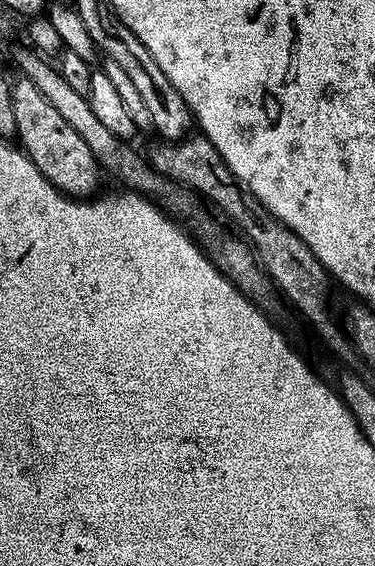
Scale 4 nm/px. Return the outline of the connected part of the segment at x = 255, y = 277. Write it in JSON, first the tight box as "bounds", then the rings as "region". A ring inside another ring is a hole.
{"bounds":[17,49,271,303],"region":[[[24,49],[17,54],[17,62],[21,65],[20,73],[29,78],[31,84],[35,84],[35,88],[39,88],[39,92],[43,92],[43,96],[47,96],[47,100],[51,100],[52,106],[59,111],[59,116],[63,116],[63,120],[67,120],[67,124],[71,124],[71,128],[75,128],[75,132],[79,132],[79,136],[83,136],[87,148],[91,148],[97,165],[101,167],[102,171],[106,175],[114,174],[125,185],[122,187],[145,195],[146,198],[156,202],[166,214],[187,224],[201,249],[237,285],[237,289],[242,294],[246,294],[248,298],[253,299],[254,302],[264,303],[264,298],[268,296],[269,290],[271,291],[271,283],[268,274],[261,269],[249,243],[238,237],[236,233],[233,233],[234,235],[228,234],[216,222],[218,219],[208,209],[205,211],[201,207],[203,205],[202,199],[193,191],[178,186],[176,182],[171,182],[168,178],[164,178],[158,170],[153,169],[146,159],[144,162],[129,147],[131,145],[126,139],[117,138],[111,132],[107,132],[107,128],[97,119],[95,112],[91,112],[88,97],[75,92],[75,88],[70,88],[67,80],[63,80],[60,69],[56,65],[50,64],[42,55],[32,49]]]}

